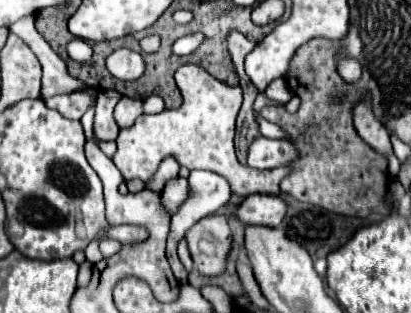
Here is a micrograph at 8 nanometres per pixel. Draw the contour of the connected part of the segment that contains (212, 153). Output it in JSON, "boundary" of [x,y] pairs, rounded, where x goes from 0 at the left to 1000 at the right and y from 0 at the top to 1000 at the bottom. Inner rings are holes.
{"boundary":[[[445,208],[426,233],[426,259],[445,304],[445,329],[436,348],[392,355],[382,367],[343,367],[333,387],[294,412],[285,438],[285,489],[275,495],[275,521],[304,565],[358,578],[382,546],[387,521],[406,502],[426,502],[436,527],[455,540],[504,540],[557,572],[567,610],[586,629],[606,629],[620,617],[674,623],[684,572],[698,559],[693,534],[630,546],[577,514],[567,476],[572,431],[572,374],[582,361],[591,297],[586,278],[557,278],[509,240],[484,208]]]}

